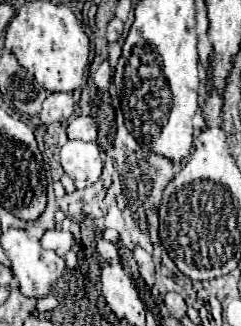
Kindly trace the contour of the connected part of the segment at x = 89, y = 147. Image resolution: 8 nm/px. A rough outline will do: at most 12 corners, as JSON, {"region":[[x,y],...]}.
{"region":[[69,140],[61,166],[77,188],[91,186],[103,170],[95,142]]}

